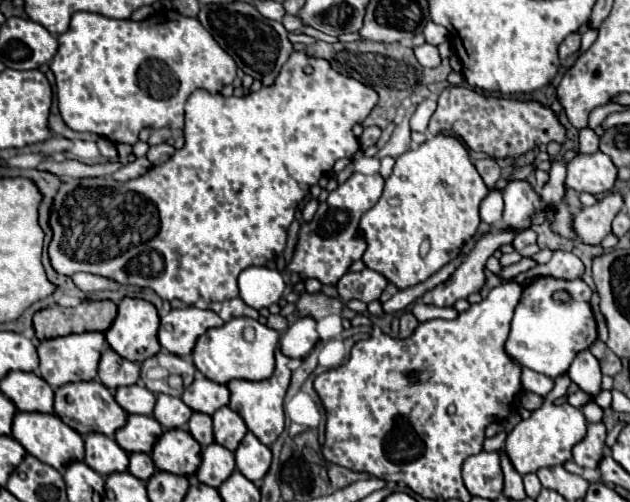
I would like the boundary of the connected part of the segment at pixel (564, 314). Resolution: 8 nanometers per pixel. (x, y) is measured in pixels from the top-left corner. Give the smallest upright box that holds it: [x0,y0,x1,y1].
[505,277,597,377]

